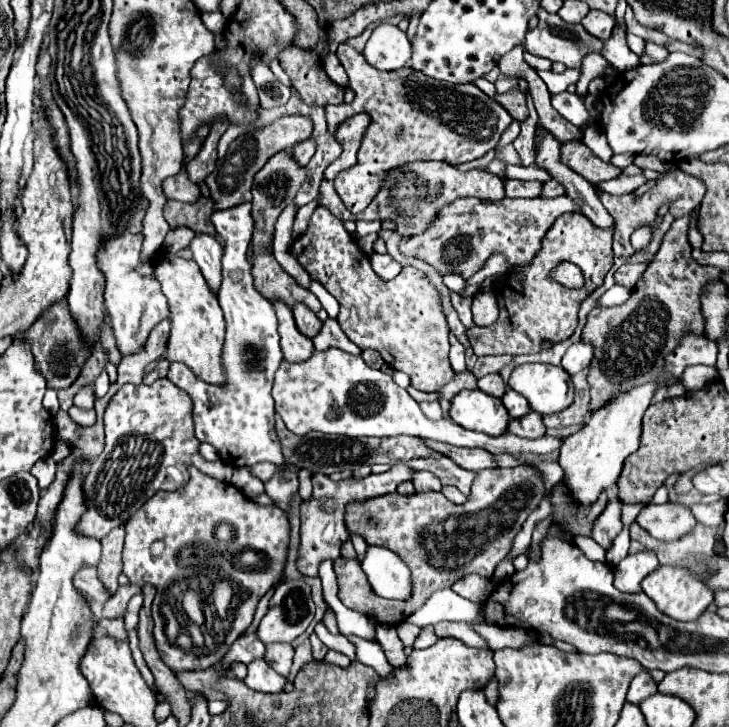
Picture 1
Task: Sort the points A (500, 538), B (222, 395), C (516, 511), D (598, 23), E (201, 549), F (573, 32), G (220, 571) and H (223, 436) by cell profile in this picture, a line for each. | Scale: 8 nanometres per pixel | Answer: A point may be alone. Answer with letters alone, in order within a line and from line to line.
A C
B H
D
E G
F

